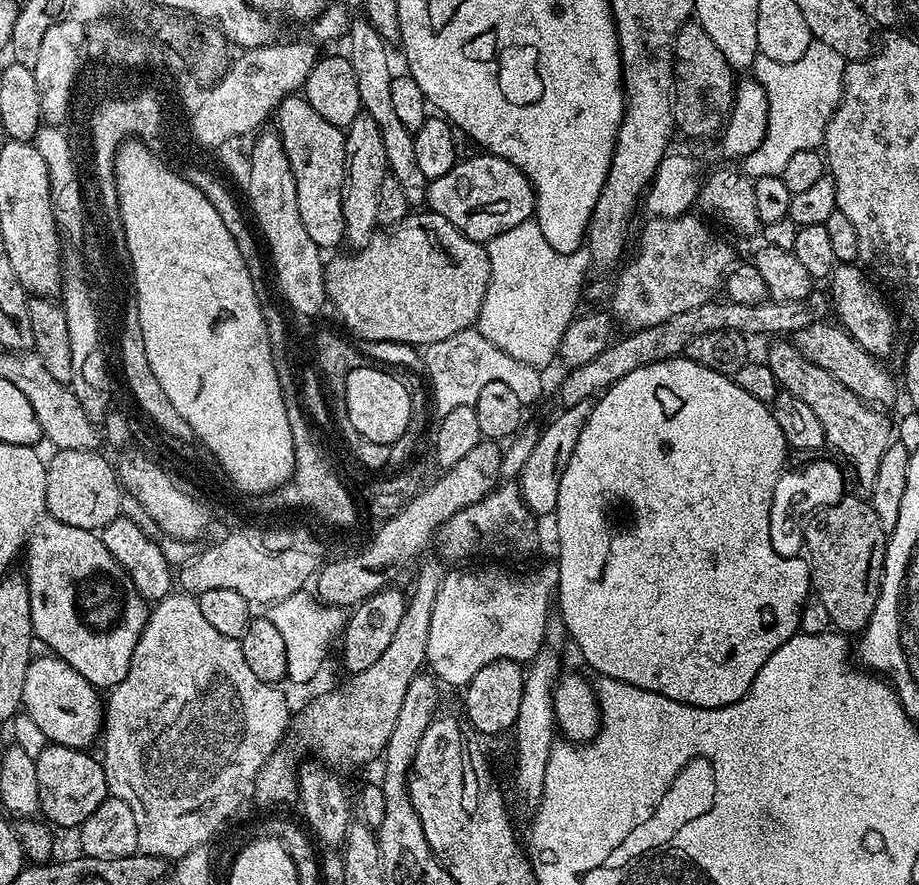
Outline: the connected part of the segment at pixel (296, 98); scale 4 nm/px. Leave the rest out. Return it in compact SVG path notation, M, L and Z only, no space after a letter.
M293 94L276 107L275 131L282 138L286 158L294 170L294 182L298 190L298 209L302 225L321 250L343 245L344 218L342 216L342 186L344 185L344 132L338 126L330 126L303 95Z

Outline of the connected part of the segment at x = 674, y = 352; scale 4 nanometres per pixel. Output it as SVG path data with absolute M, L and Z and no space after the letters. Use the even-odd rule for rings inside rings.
M814 288L804 299L767 300L758 306L746 306L745 303L734 303L729 300L711 300L694 310L678 314L664 323L654 327L631 331L622 340L613 341L604 348L602 354L592 359L586 366L571 369L560 386L560 398L565 407L576 405L580 401L589 401L592 397L607 391L626 374L644 365L671 359L681 355L684 348L696 336L714 330L728 329L738 331L745 336L752 334L778 334L774 336L790 336L811 324L825 321L830 314L830 298L827 291Z

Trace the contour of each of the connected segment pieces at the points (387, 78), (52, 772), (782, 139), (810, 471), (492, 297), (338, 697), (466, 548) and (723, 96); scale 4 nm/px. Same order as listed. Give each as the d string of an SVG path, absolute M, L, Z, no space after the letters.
M367 18L353 19L348 25L346 55L350 66L354 66L354 79L358 81L358 98L363 111L368 112L374 122L378 122L378 130L382 130L382 142L386 145L386 162L391 176L398 178L402 190L406 190L406 202L409 206L420 206L425 203L428 194L428 181L418 170L418 162L414 159L414 133L402 126L402 121L396 116L390 95L390 82L394 75L392 64L388 61L389 45L370 26Z
M48 742L34 758L38 774L40 810L43 819L51 822L57 829L79 829L86 822L86 818L90 818L90 814L94 814L94 810L98 810L98 806L110 795L103 763L97 757L95 760L88 755L92 754Z
M812 41L812 45L798 58L798 62L774 62L774 58L758 55L750 67L751 75L762 86L768 99L769 118L768 129L761 144L748 156L743 157L742 171L745 175L755 178L757 176L780 176L786 170L786 162L790 162L792 155L798 150L807 148L819 149L824 142L824 131L840 105L840 95L844 92L844 69L846 61L826 46L826 42Z
M814 458L811 460L814 460L806 465L804 465L802 468L798 468L796 470L792 470L792 468L787 469L783 475L780 476L778 482L775 483L774 486L774 495L771 499L771 508L770 508L770 542L771 546L774 548L774 552L776 554L780 554L783 557L796 557L798 555L801 555L803 553L804 549L804 540L805 540L805 526L808 524L808 522L815 516L815 514L819 511L823 511L824 509L830 507L831 505L836 505L838 501L843 500L846 495L846 481L844 479L844 473L843 469L841 468L841 465L834 461L833 459L827 458L828 460L816 460L820 458Z
M532 218L511 226L504 233L498 233L487 242L486 247L490 258L490 282L474 328L511 358L516 358L526 366L544 370L551 360L557 359L562 334L566 334L566 326L570 326L570 322L578 315L576 307L580 304L580 291L584 288L588 268L593 267L590 250L587 246L570 254L554 250Z
M436 560L426 561L417 570L412 596L410 592L404 605L402 623L379 658L367 670L348 678L352 680L345 682L341 692L324 692L314 697L297 716L295 713L291 717L290 728L296 731L297 746L309 748L311 755L329 768L356 768L359 764L370 763L375 756L376 759L383 757L386 742L390 742L390 734L394 731L394 721L406 699L406 690L428 658L426 638L430 636L430 614L446 571L445 565Z
M504 482L477 504L470 504L443 521L434 537L434 544L440 547L439 555L445 561L468 562L471 556L528 556L540 540L536 523L537 517L520 496L519 483Z
M697 22L683 24L672 44L672 119L688 136L712 136L721 131L733 105L734 69L712 38Z

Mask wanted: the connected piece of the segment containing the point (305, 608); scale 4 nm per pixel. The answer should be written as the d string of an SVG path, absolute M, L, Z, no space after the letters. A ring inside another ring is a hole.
M308 590L294 592L277 600L267 609L266 615L270 622L274 622L278 634L282 634L282 642L286 645L287 679L296 684L304 684L315 678L316 671L323 666L324 659L328 656L332 639L334 644L338 634L343 633L346 623L343 607L325 604Z

